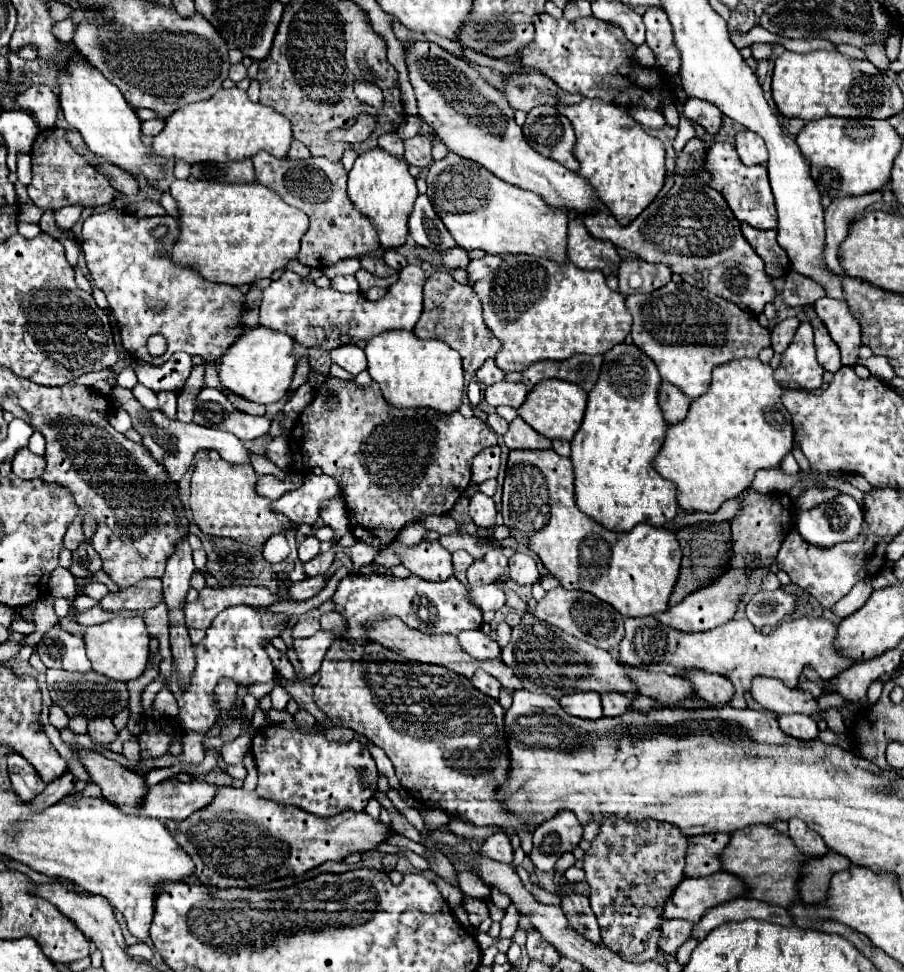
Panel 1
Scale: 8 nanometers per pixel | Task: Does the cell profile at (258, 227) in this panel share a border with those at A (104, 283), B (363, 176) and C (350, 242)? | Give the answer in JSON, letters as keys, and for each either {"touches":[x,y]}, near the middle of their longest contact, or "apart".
{"A":{"touches":[191,266]},"B":"apart","C":{"touches":[293,207]}}

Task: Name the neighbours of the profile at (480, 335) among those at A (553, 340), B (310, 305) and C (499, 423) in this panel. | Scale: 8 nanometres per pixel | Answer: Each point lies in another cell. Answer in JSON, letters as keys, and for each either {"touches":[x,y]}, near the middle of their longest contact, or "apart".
{"A":{"touches":[485,323]},"B":{"touches":[422,305]},"C":"apart"}

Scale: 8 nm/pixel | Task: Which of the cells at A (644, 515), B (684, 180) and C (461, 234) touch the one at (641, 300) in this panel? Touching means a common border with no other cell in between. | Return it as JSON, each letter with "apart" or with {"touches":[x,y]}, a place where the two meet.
{"A":{"touches":[649,359]},"B":{"touches":[721,297]},"C":"apart"}

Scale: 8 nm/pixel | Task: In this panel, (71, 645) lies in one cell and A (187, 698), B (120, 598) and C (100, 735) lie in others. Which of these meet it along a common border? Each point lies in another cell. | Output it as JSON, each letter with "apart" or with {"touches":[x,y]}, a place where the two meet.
{"A":"apart","B":"apart","C":"apart"}

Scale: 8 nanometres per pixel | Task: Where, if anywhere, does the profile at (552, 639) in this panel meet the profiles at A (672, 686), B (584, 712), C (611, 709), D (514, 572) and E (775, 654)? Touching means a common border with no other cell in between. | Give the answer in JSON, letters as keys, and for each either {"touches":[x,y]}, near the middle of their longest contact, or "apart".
{"A":{"touches":[631,680]},"B":{"touches":[580,691]},"C":{"touches":[618,692]},"D":"apart","E":{"touches":[619,660]}}

